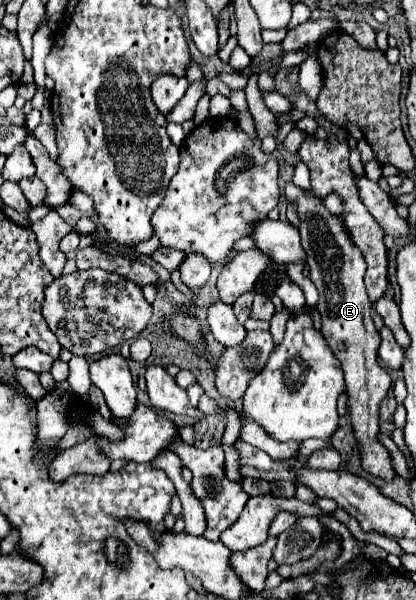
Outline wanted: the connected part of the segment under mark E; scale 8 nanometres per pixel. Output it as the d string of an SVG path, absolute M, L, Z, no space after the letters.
M292 182L286 184L284 192L288 200L294 200L298 204L298 212L302 220L300 224L302 248L306 252L310 280L316 284L320 294L316 310L322 318L322 336L326 338L334 356L340 360L346 376L350 426L362 456L362 468L368 474L388 482L396 476L396 470L394 470L390 452L378 440L378 408L380 408L380 402L386 398L392 380L388 372L378 364L378 356L376 356L380 334L372 324L372 304L364 288L366 260L362 252L350 242L350 236L340 224L338 216L328 214L328 210L322 206L322 200L314 198L312 192L304 192Z

